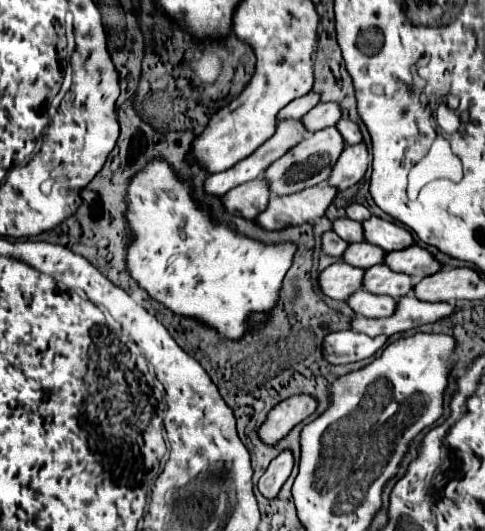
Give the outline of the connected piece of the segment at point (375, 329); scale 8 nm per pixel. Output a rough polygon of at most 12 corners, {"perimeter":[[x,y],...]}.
{"perimeter":[[397,300],[397,312],[379,320],[355,316],[351,328],[391,336],[447,318],[447,302]]}

